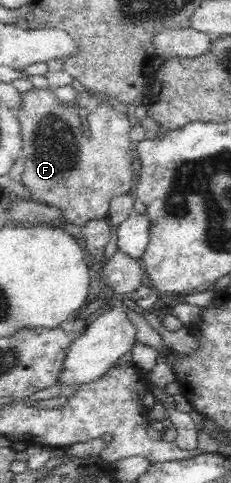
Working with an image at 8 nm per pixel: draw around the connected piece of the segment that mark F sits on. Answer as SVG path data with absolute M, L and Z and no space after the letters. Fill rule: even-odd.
M34 88L21 93L23 107L16 113L21 127L22 149L20 159L24 160L24 171L19 182L29 191L29 200L34 203L56 207L63 220L78 227L83 227L92 219L107 217L109 203L112 198L132 192L134 174L137 171L137 154L133 148L133 141L129 138L129 131L134 122L132 114L118 112L106 105L93 93L78 93L73 106L60 102L52 90ZM80 109L86 109L91 134L84 136Z

